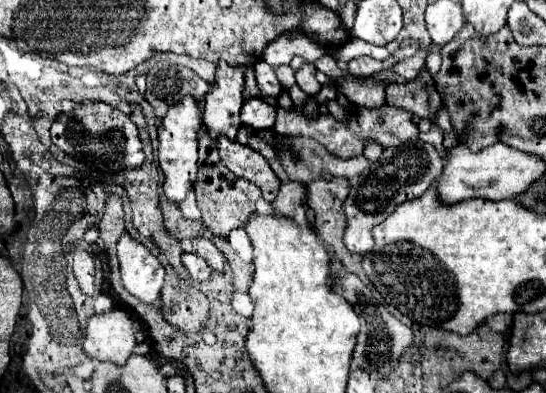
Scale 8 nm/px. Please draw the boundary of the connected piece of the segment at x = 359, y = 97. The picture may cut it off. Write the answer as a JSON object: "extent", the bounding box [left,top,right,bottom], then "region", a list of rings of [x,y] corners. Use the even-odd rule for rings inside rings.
{"extent":[339,79,385,107],"region":[[[339,79],[341,93],[353,103],[363,107],[379,107],[385,101],[385,85],[383,81],[375,79]]]}

